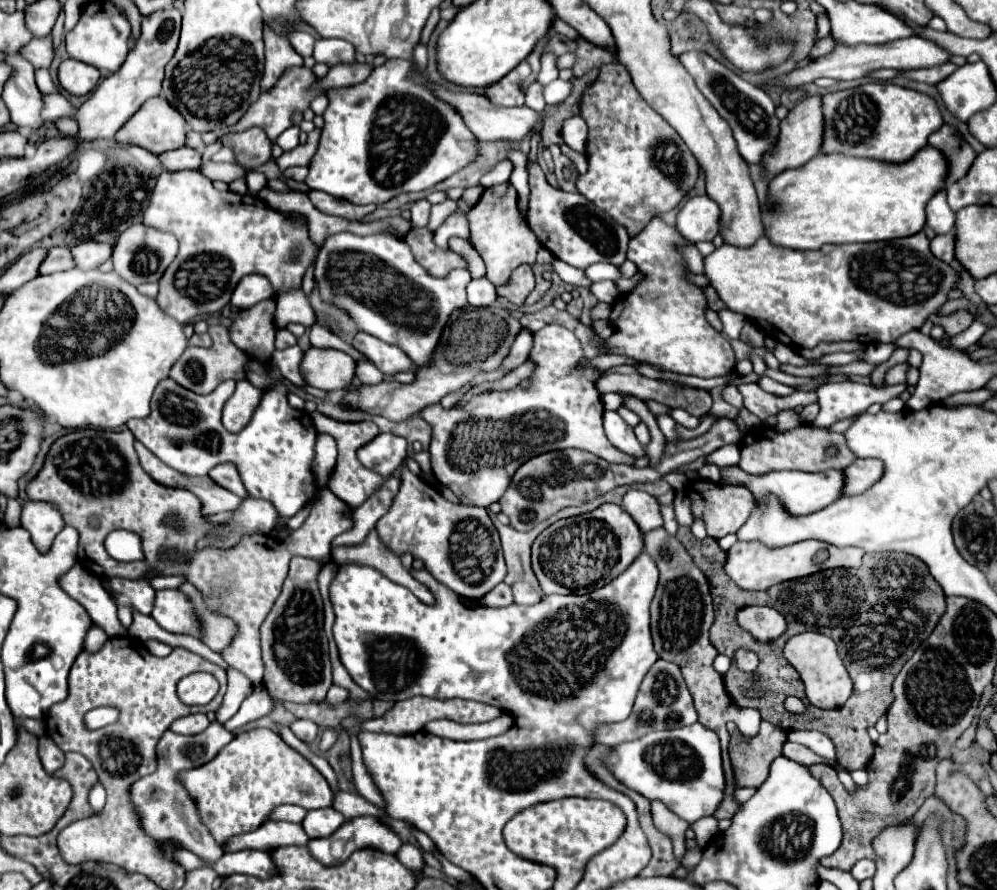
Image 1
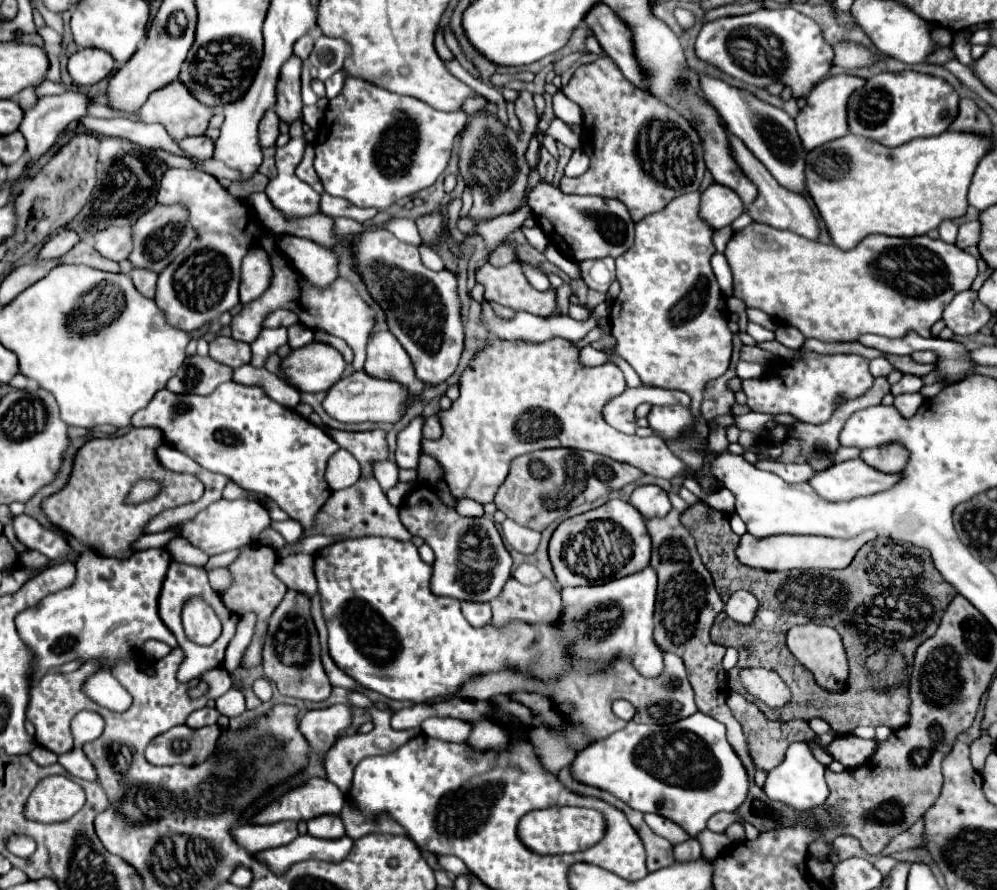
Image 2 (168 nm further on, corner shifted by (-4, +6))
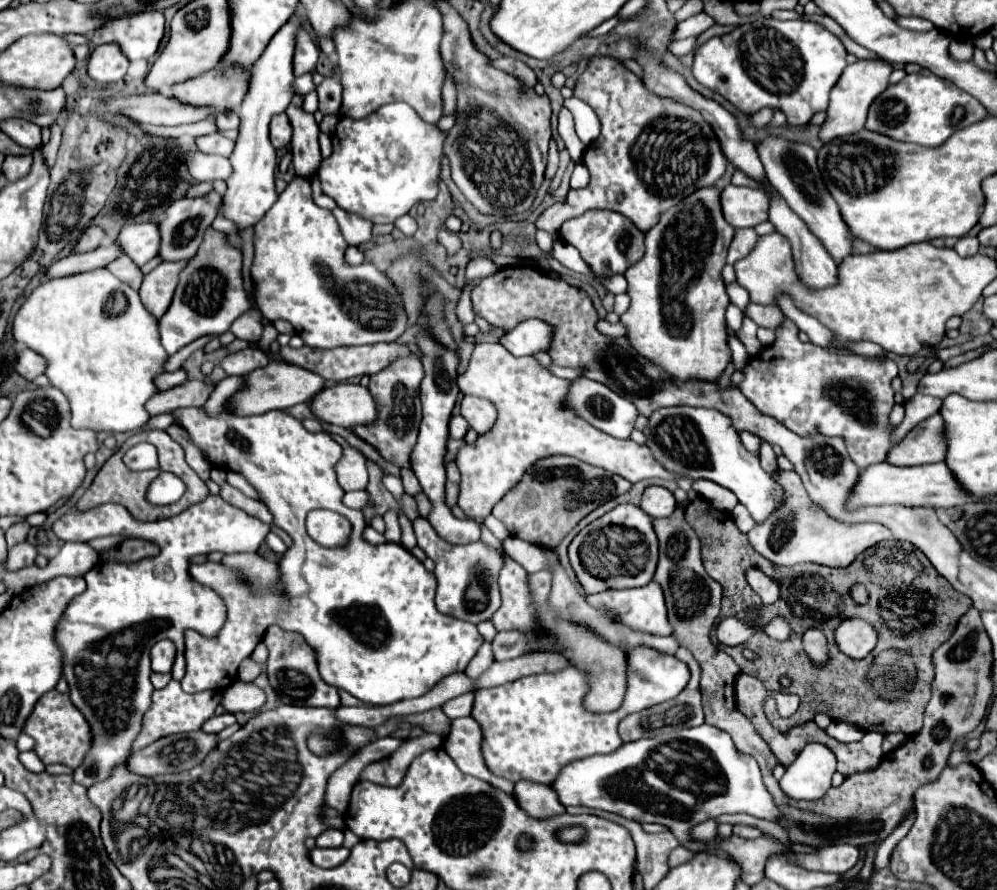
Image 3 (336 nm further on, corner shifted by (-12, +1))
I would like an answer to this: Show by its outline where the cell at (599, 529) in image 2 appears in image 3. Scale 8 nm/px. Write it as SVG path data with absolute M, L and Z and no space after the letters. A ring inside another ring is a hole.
M617 505L575 535L569 545L569 561L585 593L643 587L653 579L657 567L657 537L651 521L637 505Z

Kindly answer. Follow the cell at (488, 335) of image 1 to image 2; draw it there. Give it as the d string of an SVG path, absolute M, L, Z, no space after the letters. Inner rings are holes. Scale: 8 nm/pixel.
M353 372L351 376L341 378L327 390L323 408L331 418L347 424L361 424L361 422L395 424L401 418L403 402L409 404L409 398L407 398L407 390L401 384L395 384L391 380L371 378L365 372Z

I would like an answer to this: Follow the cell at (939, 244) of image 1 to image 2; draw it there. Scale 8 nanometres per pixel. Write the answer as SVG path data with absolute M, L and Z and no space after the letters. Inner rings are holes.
M965 222L959 226L957 246L963 250L969 246L977 246L979 238L981 238L981 222Z

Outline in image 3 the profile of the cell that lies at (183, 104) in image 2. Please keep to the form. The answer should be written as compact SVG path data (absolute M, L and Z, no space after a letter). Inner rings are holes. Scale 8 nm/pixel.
M215 67L195 79L173 85L171 95L187 105L215 109L215 113L237 111L247 91L247 77L249 73L239 67L229 67L227 71Z

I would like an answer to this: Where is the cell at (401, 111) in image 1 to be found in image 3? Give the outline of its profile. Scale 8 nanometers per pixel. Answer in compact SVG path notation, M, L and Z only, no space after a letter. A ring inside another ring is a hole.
M387 103L365 119L349 119L343 115L331 135L333 153L323 159L319 167L321 187L341 209L349 209L349 213L359 213L373 223L395 223L395 219L409 213L419 201L435 199L439 191L441 161L445 157L445 139L447 131L441 131L435 123L423 121L407 103Z

